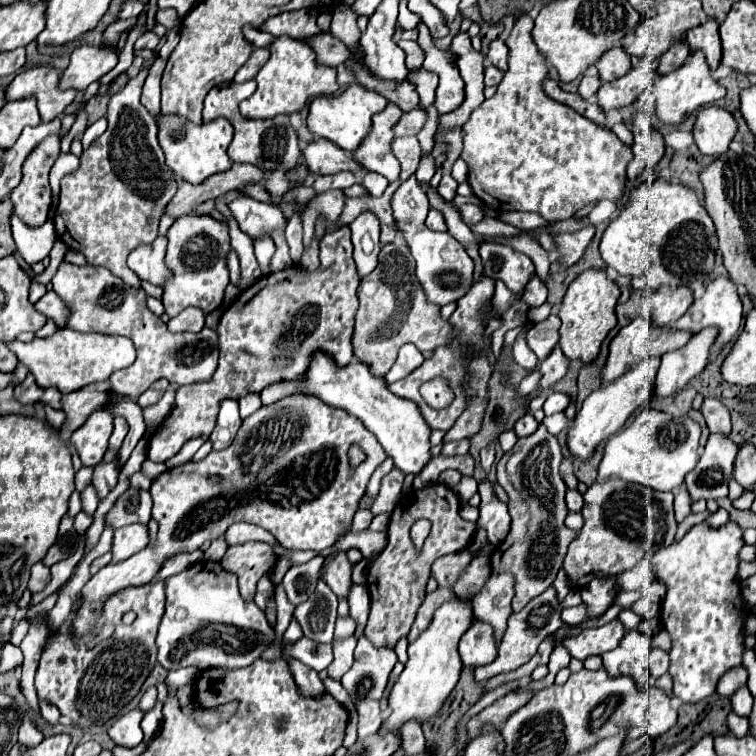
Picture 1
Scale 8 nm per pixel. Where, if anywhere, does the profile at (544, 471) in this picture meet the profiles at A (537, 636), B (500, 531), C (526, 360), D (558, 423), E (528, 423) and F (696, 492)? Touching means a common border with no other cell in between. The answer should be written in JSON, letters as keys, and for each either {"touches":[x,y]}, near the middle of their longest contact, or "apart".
{"A":{"touches":[532,599]},"B":{"touches":[509,525]},"C":"apart","D":{"touches":[547,430]},"E":{"touches":[530,434]},"F":"apart"}

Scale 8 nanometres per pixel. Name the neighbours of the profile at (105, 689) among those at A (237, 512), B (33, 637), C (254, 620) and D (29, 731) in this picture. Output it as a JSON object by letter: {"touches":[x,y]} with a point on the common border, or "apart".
{"A":{"touches":[118,590]},"B":{"touches":[38,666]},"C":{"touches":[162,616]},"D":"apart"}

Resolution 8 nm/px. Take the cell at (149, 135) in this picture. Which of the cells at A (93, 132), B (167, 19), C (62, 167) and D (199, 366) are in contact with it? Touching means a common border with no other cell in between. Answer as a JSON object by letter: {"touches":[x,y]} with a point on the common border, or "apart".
{"A":{"touches":[99,135]},"B":"apart","C":{"touches":[59,185]},"D":{"touches":[114,274]}}

